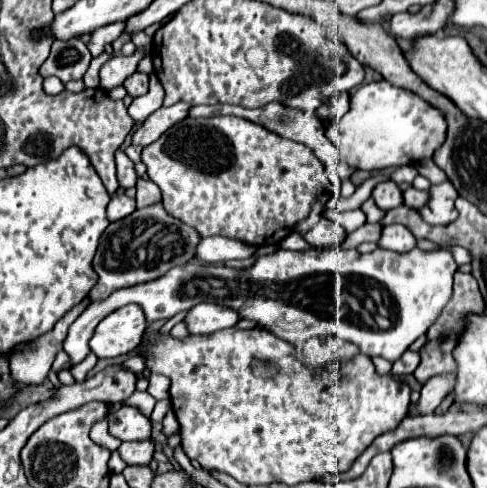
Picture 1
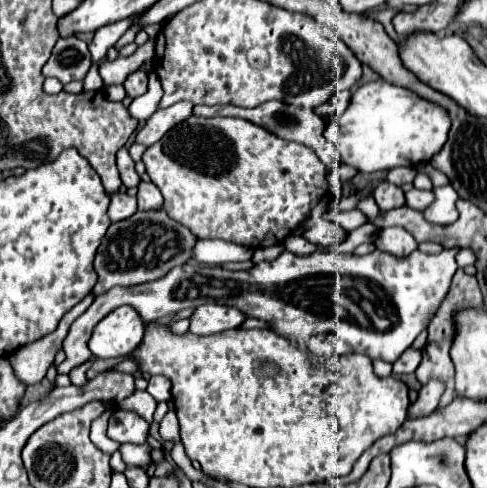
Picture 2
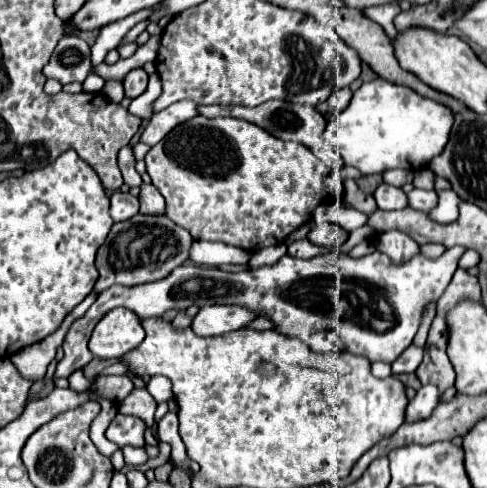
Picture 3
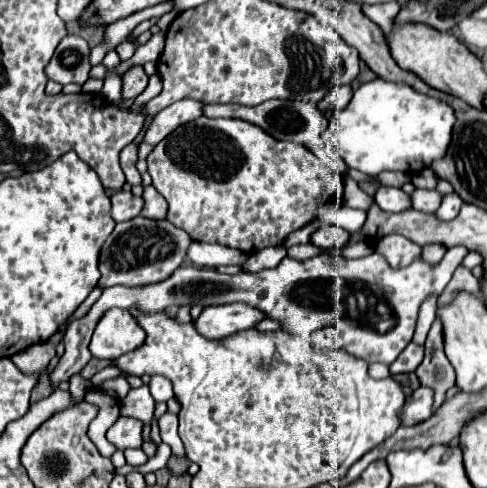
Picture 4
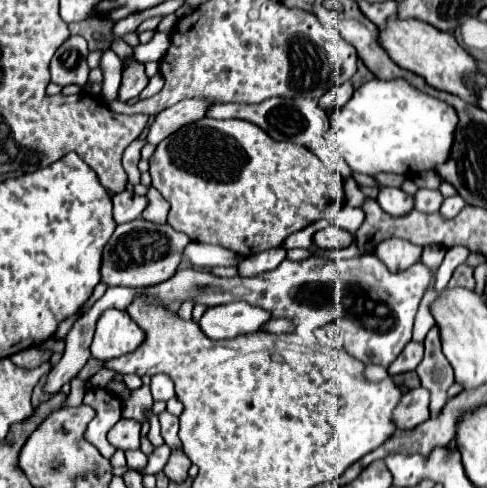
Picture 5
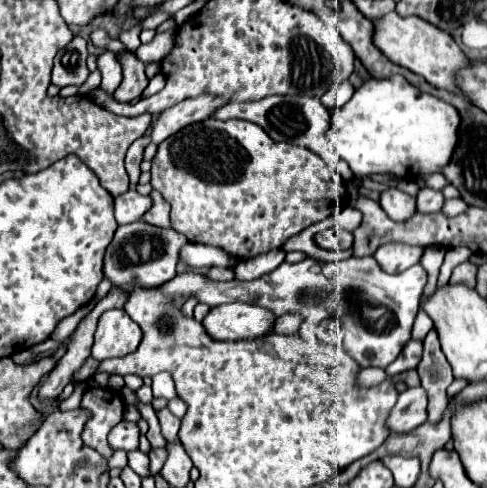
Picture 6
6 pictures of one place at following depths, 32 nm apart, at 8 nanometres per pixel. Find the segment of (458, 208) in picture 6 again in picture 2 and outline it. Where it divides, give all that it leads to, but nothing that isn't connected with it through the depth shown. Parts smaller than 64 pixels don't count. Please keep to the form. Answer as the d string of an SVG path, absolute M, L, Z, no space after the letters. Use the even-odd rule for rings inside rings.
M446 184L446 186L438 186L432 188L434 192L434 202L424 210L424 218L430 220L432 224L450 224L458 218L458 210L456 210L456 200L458 194L456 190Z

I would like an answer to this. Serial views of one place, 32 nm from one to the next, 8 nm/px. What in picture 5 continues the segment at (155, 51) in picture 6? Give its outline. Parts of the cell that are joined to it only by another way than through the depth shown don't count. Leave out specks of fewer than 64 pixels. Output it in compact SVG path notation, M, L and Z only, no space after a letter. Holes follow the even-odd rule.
M156 32L154 38L148 44L140 44L134 48L134 60L140 64L146 64L150 60L160 60L168 48L168 34Z

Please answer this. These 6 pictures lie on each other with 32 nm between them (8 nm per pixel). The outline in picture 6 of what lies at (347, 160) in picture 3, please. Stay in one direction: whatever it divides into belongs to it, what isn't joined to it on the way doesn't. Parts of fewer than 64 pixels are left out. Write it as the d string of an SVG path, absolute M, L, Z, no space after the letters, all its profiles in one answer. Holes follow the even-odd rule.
M404 76L364 82L354 96L332 112L326 138L348 162L356 176L394 174L400 178L418 178L440 172L456 146L456 128L460 116L456 108L440 98L420 92Z

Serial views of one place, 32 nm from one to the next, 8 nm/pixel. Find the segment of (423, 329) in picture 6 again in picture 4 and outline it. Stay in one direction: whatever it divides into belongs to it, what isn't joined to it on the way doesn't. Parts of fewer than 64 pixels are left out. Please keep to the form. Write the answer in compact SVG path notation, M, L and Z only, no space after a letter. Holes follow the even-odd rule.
M430 244L430 246L424 246L422 248L421 257L430 260L430 262L436 262L440 260L440 256L444 256L446 248L441 244ZM428 298L426 304L422 304L422 310L420 310L420 318L418 318L418 326L416 326L416 334L414 334L414 344L424 344L426 340L426 334L432 326L432 320L436 318L436 298Z

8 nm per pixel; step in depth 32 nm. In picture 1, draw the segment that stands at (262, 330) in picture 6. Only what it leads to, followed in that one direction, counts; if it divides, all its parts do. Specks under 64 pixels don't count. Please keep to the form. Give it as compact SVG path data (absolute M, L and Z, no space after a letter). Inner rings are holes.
M202 302L188 308L186 318L182 322L186 324L190 334L212 334L216 330L232 328L238 320L240 318L234 310L212 302Z

